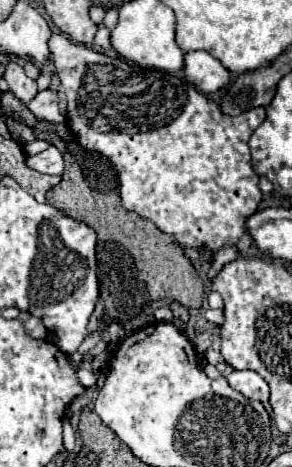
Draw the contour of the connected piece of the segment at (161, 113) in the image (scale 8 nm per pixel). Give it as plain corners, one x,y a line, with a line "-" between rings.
52,34
50,52
66,92
68,124
86,150
104,154
116,166
122,206
152,220
162,232
172,234
178,244
194,250
208,248
216,254
220,248
238,244
246,232
246,218
256,212
262,200
258,174
250,164
248,140
256,126
264,122
266,110
252,108
236,118
220,114
218,104
200,94
186,78
142,70
122,58
110,58
84,44
74,44
62,34

